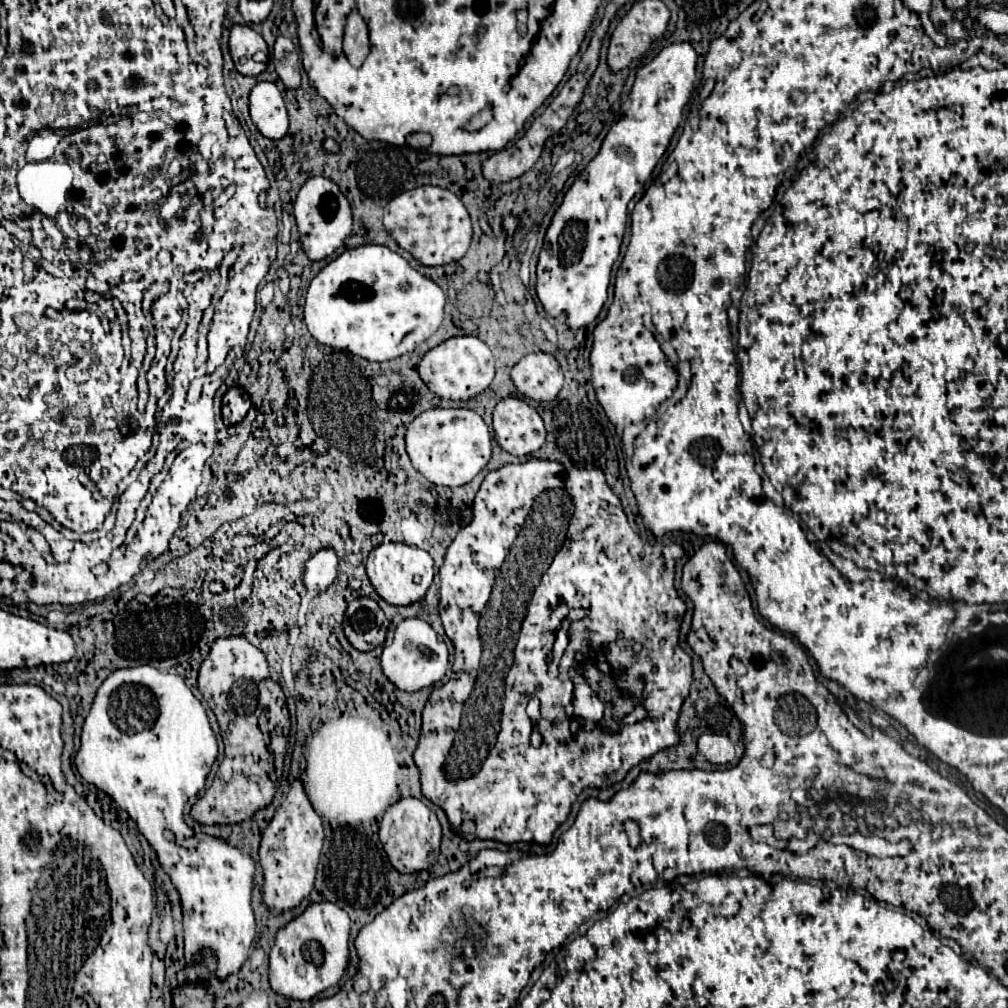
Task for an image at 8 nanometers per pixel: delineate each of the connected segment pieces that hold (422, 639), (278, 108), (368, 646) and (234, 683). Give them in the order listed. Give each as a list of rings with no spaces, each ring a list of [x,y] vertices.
[[[404,619],[394,633],[394,641],[382,651],[382,671],[400,691],[420,691],[438,683],[448,669],[448,647],[444,639],[422,619]]]
[[[258,83],[250,91],[250,117],[268,139],[282,139],[288,133],[288,113],[282,93],[274,83]]]
[[[370,597],[354,599],[344,615],[344,633],[354,649],[372,651],[386,639],[388,619]]]
[[[244,637],[216,639],[210,655],[202,661],[198,689],[218,717],[224,759],[210,789],[198,799],[190,815],[202,825],[230,825],[250,819],[258,809],[270,805],[288,749],[290,715],[284,691],[270,679],[266,655]]]

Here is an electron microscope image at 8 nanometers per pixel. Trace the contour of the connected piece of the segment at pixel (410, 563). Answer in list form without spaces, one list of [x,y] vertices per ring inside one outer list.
[[[382,543],[370,551],[366,573],[372,587],[386,603],[412,605],[414,601],[422,599],[426,589],[430,587],[434,579],[434,561],[426,551],[418,547],[410,547],[406,543]]]

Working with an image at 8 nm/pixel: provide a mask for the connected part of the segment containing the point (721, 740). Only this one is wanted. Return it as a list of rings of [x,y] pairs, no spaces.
[[[702,735],[698,739],[698,749],[714,765],[724,765],[734,759],[734,745],[722,735]]]

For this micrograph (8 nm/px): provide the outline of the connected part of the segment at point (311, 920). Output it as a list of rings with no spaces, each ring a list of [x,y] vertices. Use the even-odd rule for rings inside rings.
[[[310,903],[276,933],[270,949],[270,987],[288,999],[308,1001],[338,983],[348,965],[350,917],[334,903]]]

